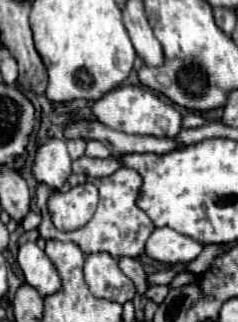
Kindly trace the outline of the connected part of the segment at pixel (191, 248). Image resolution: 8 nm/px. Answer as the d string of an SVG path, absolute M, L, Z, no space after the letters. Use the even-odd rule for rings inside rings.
M155 228L147 240L145 254L153 260L175 264L175 262L191 262L203 252L203 246L199 242L193 242L191 238L175 232L173 228Z

